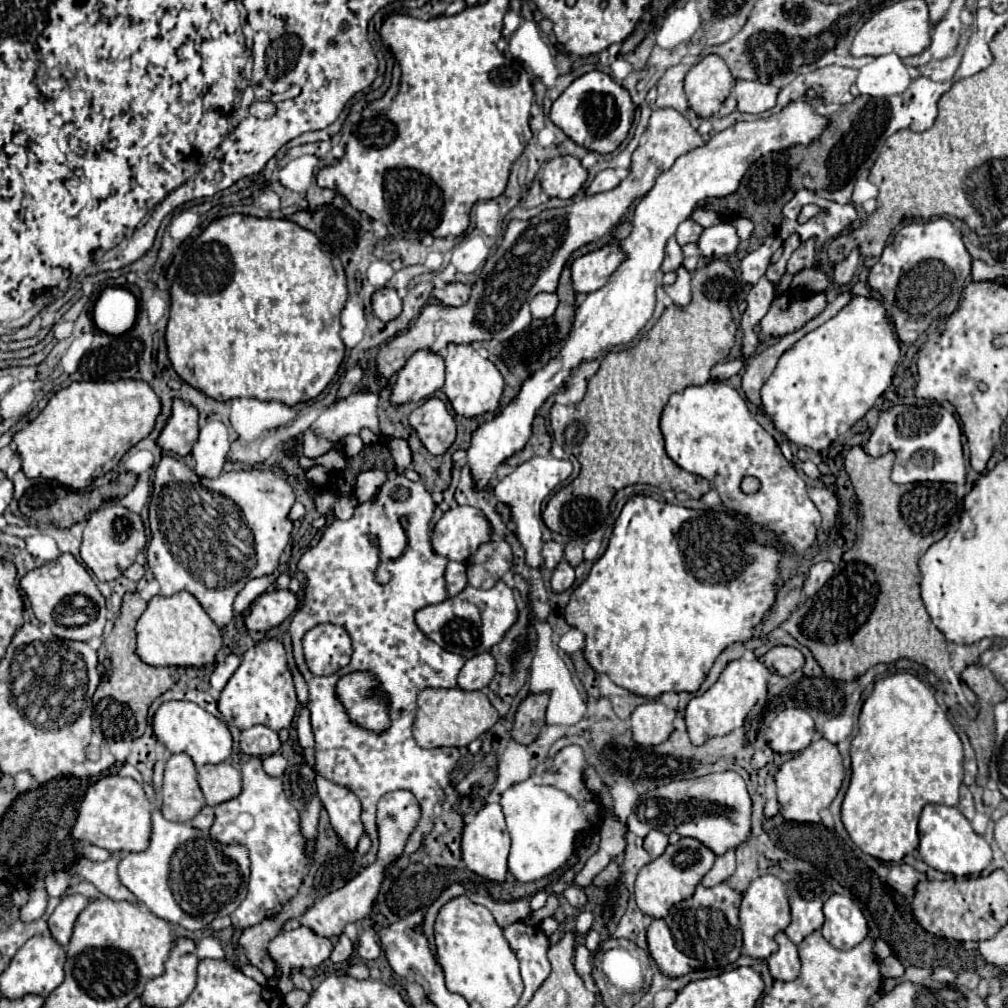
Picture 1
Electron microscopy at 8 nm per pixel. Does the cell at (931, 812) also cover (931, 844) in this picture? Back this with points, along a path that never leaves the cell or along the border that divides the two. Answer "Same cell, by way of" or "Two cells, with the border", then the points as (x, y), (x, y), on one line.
Same cell, by way of (940, 837)

